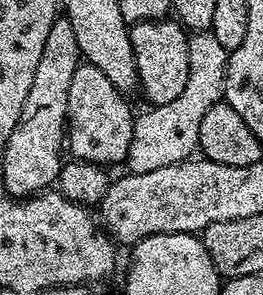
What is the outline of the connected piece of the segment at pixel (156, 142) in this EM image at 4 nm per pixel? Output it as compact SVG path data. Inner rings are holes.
M210 31L195 32L188 39L188 52L190 60L190 74L186 77L186 86L182 89L179 97L168 101L164 105L147 108L147 112L140 114L133 120L130 149L127 150L125 166L133 174L150 173L151 170L162 169L165 165L172 165L183 162L189 158L199 146L198 132L202 125L202 118L206 111L212 108L215 103L223 100L225 71L228 68L229 52L226 52L222 45L213 37Z

